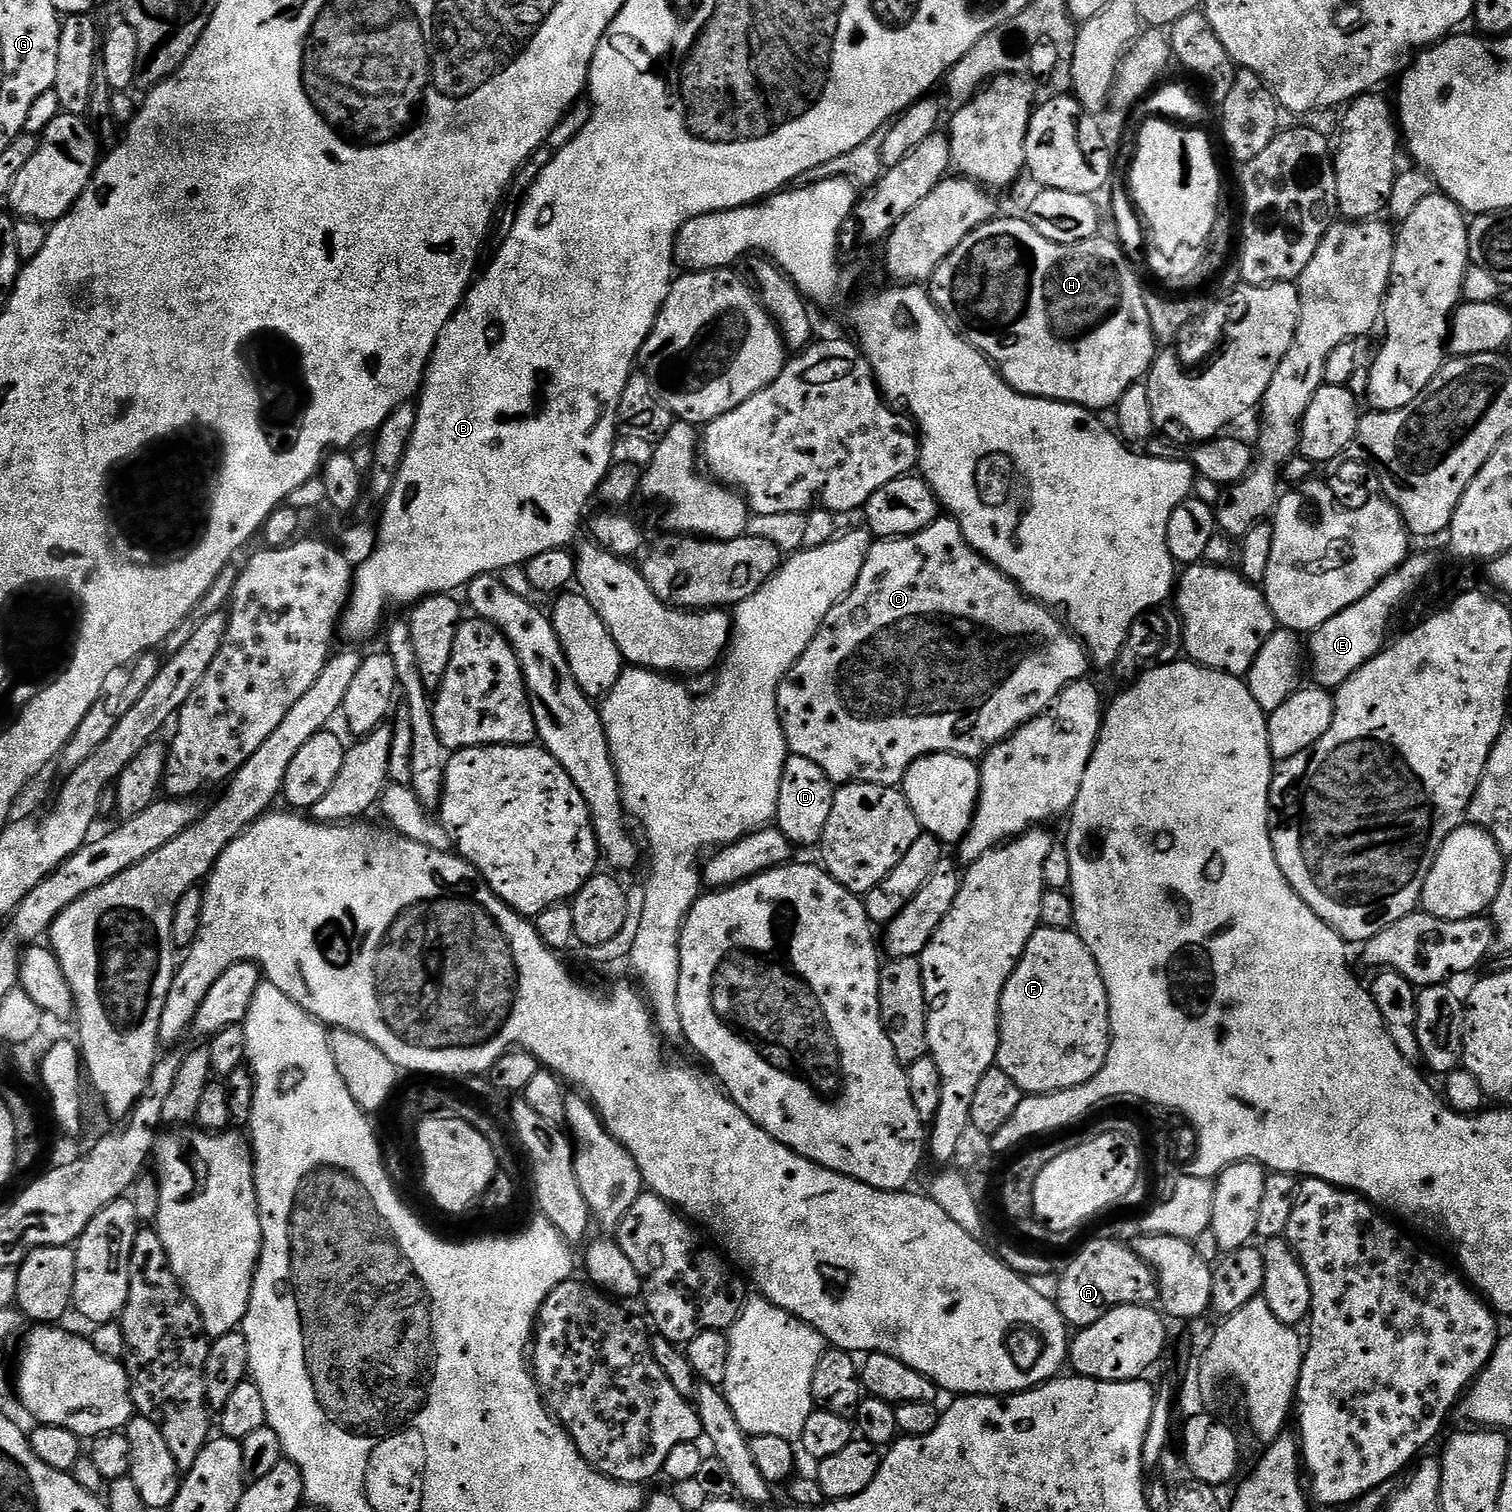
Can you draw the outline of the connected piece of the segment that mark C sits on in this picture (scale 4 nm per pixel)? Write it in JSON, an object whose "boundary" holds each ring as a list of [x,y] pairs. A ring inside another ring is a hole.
{"boundary":[[[941,518],[909,536],[873,539],[866,562],[858,574],[858,582],[850,594],[839,600],[830,614],[826,614],[810,646],[806,646],[796,665],[784,675],[784,681],[776,691],[776,701],[791,755],[818,762],[818,766],[822,766],[828,779],[836,786],[881,784],[895,788],[903,785],[909,766],[932,752],[949,752],[955,756],[965,756],[967,760],[987,756],[989,748],[998,746],[1023,724],[1029,724],[1036,716],[1041,716],[1059,698],[1063,688],[1069,688],[1076,680],[1085,679],[1089,675],[1088,668],[1088,649],[1081,644],[1079,636],[1066,627],[1065,621],[1053,609],[1031,600],[1016,585],[1016,581],[1002,574],[1002,570],[990,564],[985,556],[975,552],[970,542],[966,542],[960,523],[955,518]]]}

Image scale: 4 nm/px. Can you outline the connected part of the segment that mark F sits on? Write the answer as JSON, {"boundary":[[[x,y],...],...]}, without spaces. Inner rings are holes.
{"boundary":[[[1043,926],[1037,928],[1036,933],[1030,938],[1030,942],[1026,942],[1026,950],[1022,954],[1014,974],[1010,974],[1010,978],[1002,990],[1002,998],[1000,999],[1000,1045],[998,1046],[995,1067],[1006,1070],[1006,1074],[1010,1074],[1010,1078],[1014,1078],[1014,1082],[1020,1087],[1021,1093],[1024,1094],[1043,1094],[1066,1090],[1090,1082],[1090,1078],[1094,1078],[1094,1074],[1098,1074],[1102,1070],[1102,1066],[1106,1062],[1106,1054],[1110,1050],[1111,1041],[1108,991],[1104,985],[1102,974],[1098,970],[1098,962],[1090,954],[1090,950],[1082,942],[1080,935],[1074,930],[1054,930]]]}

